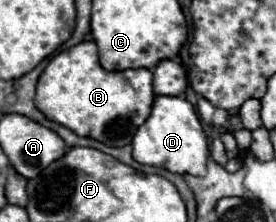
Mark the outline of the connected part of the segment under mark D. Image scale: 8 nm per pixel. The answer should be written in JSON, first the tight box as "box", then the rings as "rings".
{"box":[133,97,209,175],"rings":[[[155,97],[147,121],[133,137],[133,159],[137,163],[163,167],[179,175],[205,175],[209,147],[197,109],[185,97]]]}

